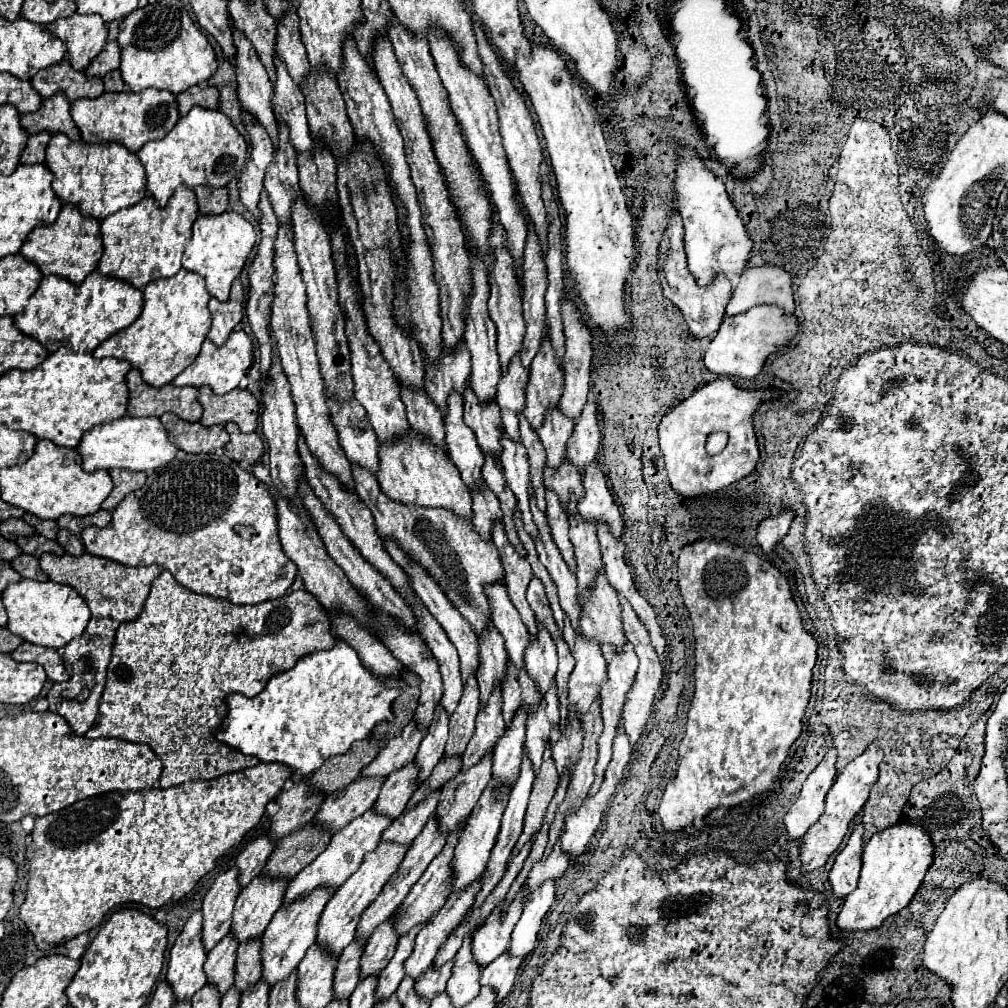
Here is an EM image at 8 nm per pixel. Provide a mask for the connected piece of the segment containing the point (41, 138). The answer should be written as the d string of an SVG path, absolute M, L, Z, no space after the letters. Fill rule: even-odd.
M37 132L31 134L27 140L27 146L21 154L21 162L25 164L37 164L37 162L45 162L45 148L47 142L51 140L51 132Z

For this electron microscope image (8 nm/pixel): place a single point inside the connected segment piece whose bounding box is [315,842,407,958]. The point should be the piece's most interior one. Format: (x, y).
(336, 928)

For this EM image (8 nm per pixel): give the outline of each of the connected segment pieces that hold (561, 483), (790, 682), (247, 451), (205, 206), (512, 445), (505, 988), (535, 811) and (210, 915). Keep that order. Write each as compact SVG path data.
M565 460L557 470L545 468L545 486L561 498L561 506L567 510L571 496L575 496L575 500L579 502L583 498L583 484L581 484L581 474L577 472L577 468Z
M735 538L735 544L729 544L725 540L699 540L695 544L689 544L683 548L679 560L679 594L683 598L683 604L689 612L691 624L693 624L693 638L695 638L695 652L693 652L693 700L687 712L687 730L679 746L679 760L677 760L677 770L673 780L665 786L661 804L659 804L659 816L663 822L663 828L667 832L677 832L689 826L695 818L705 818L709 810L715 808L733 808L741 802L751 800L759 792L769 790L773 786L775 778L781 772L783 760L789 756L789 748L793 742L799 738L803 730L803 716L809 706L811 698L811 680L813 680L813 666L817 662L817 640L811 632L805 630L801 622L801 614L797 610L797 604L793 600L793 594L789 590L789 584L785 576L767 560L763 560L763 550L759 548L757 538Z
M227 422L225 430L231 436L231 440L227 442L225 448L233 454L235 462L247 460L249 464L253 464L253 462L261 460L261 456L263 456L263 440L259 438L259 434L255 434L255 432L253 434L243 434L235 422Z
M197 186L193 188L197 194L199 214L223 214L229 206L227 188L213 188L213 186Z
M505 434L503 440L503 452L501 452L501 464L503 464L503 474L507 480L507 486L513 490L513 494L517 496L517 508L523 514L523 526L525 532L531 538L537 538L539 530L533 522L531 510L529 510L529 460L525 454L525 448L519 442L509 440L509 436Z
M501 954L487 968L483 968L479 982L481 986L489 986L491 990L495 990L497 1002L501 1002L509 994L521 960L523 958L511 958L509 954Z
M547 748L545 754L543 754L543 766L541 766L541 770L535 778L533 790L531 790L529 808L527 808L527 814L525 814L525 828L521 832L521 838L519 838L517 846L513 848L511 858L515 858L517 850L521 850L521 846L525 846L525 842L529 842L537 834L537 830L541 830L547 806L549 806L549 802L555 794L557 782L559 782L557 770L555 770L555 764L553 764L553 758L551 758L551 750Z
M231 868L223 872L207 896L203 898L203 946L205 952L209 952L225 934L229 934L231 928L231 912L235 906L235 900L241 892L241 886L237 882L237 868Z

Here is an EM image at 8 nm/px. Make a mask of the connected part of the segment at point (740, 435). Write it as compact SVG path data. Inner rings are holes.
M719 378L697 388L689 398L677 404L659 424L659 446L665 458L671 488L683 498L695 498L713 494L729 484L755 472L759 462L759 446L753 432L753 412L763 400L769 400L771 392L739 390L731 378ZM723 430L729 434L725 450L717 456L705 452L705 440L711 432Z

